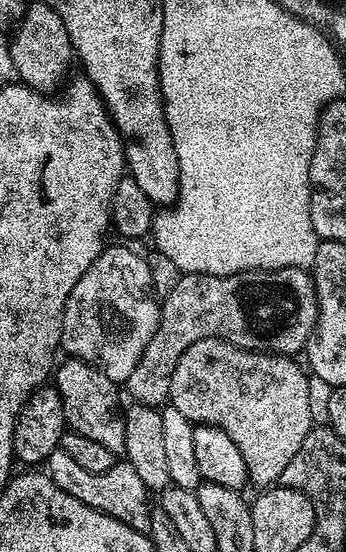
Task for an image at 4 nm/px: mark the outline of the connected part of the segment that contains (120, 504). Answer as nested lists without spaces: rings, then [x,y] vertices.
[[[59,446],[48,458],[47,474],[55,482],[55,486],[59,486],[59,490],[67,490],[71,498],[79,498],[79,502],[87,502],[87,506],[105,512],[116,520],[122,520],[135,530],[148,533],[151,526],[151,492],[145,488],[135,467],[128,462],[114,462],[111,470],[102,472],[83,470],[83,466],[79,466],[79,462],[75,462],[75,458],[71,458],[71,454],[67,454]]]

